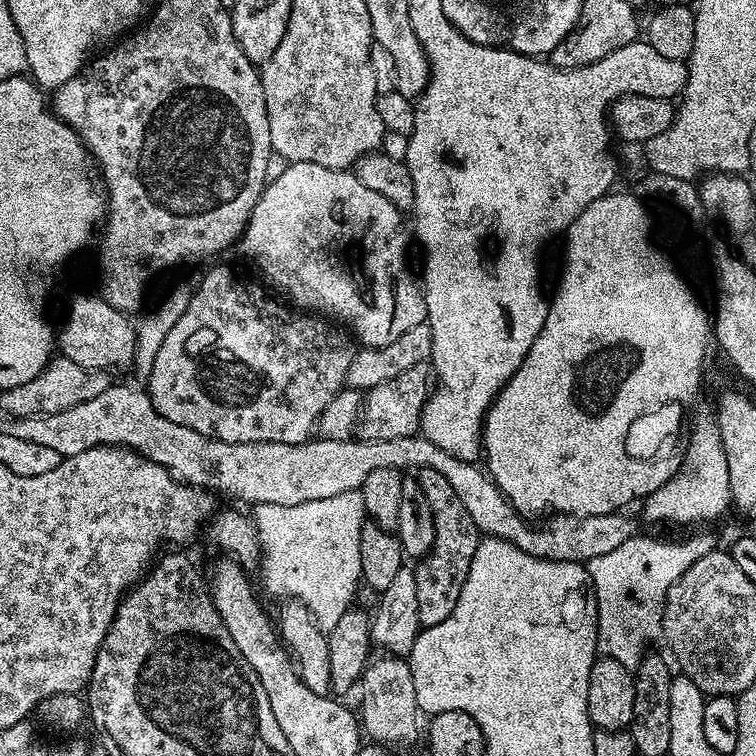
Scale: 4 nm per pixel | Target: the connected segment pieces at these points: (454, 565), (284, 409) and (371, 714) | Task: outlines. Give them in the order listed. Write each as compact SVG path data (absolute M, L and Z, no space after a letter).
M421 468L418 472L420 489L426 494L426 502L430 502L430 510L434 514L434 544L431 552L415 565L416 590L418 592L418 618L424 628L438 626L438 622L446 622L450 618L450 610L458 602L458 594L462 594L462 586L466 582L466 574L470 570L470 562L474 558L474 550L480 545L482 534L474 526L474 518L466 514L466 506L462 506L458 494L454 494L454 486L433 468Z
M232 268L210 269L201 278L200 284L198 280L195 285L190 304L186 306L182 318L178 318L178 322L174 322L174 330L170 330L170 334L166 334L166 342L162 342L162 346L158 350L158 358L154 358L154 366L146 377L146 391L148 397L152 400L154 410L158 410L158 414L162 414L162 418L170 418L170 422L178 422L178 426L190 426L190 430L198 430L198 434L222 442L301 444L303 440L309 439L316 427L316 419L326 408L326 402L330 402L330 398L334 398L334 394L338 394L340 389L345 387L350 362L357 349L354 347L349 333L341 330L335 323L329 322L316 314L305 314L287 303L284 304L279 304L274 297L267 296L254 281L239 276Z
M380 654L380 657L369 659L368 664L364 667L364 672L360 676L358 681L358 693L360 692L360 708L358 707L358 712L361 717L368 716L368 728L366 724L366 732L368 732L373 741L377 744L382 744L385 746L389 746L395 749L403 749L403 744L412 744L416 740L416 716L419 717L421 715L420 707L418 706L418 702L416 701L416 695L414 694L414 678L410 674L410 666L408 665L407 659L401 658L396 654Z

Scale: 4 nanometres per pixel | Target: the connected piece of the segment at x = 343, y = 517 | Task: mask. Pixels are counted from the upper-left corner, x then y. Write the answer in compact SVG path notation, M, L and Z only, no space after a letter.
M346 492L334 494L332 498L318 498L318 502L302 502L298 506L276 506L258 504L251 509L252 524L260 543L260 580L272 596L295 598L309 605L319 619L331 622L347 610L356 596L356 587L361 587L360 531L366 523L362 494Z

